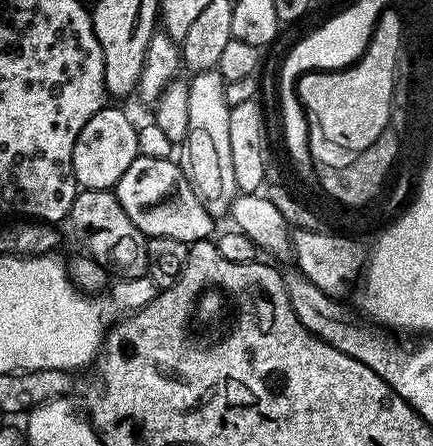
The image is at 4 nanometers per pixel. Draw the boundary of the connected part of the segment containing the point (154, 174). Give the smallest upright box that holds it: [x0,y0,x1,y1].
[116,155,216,243]

